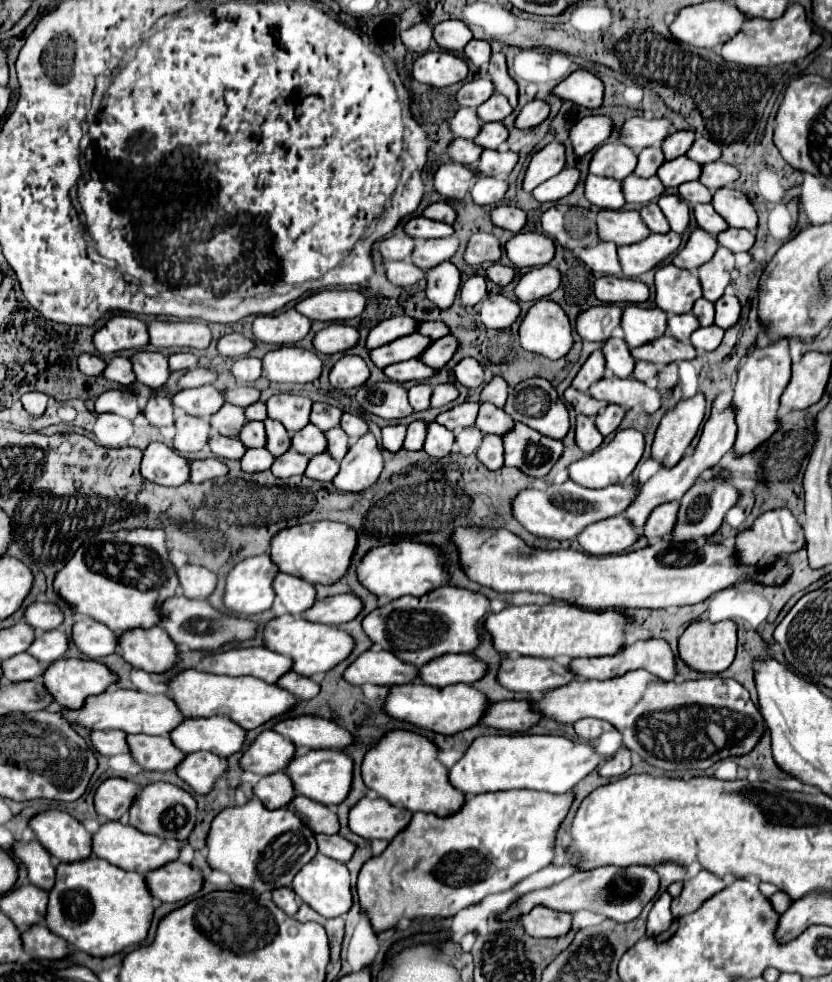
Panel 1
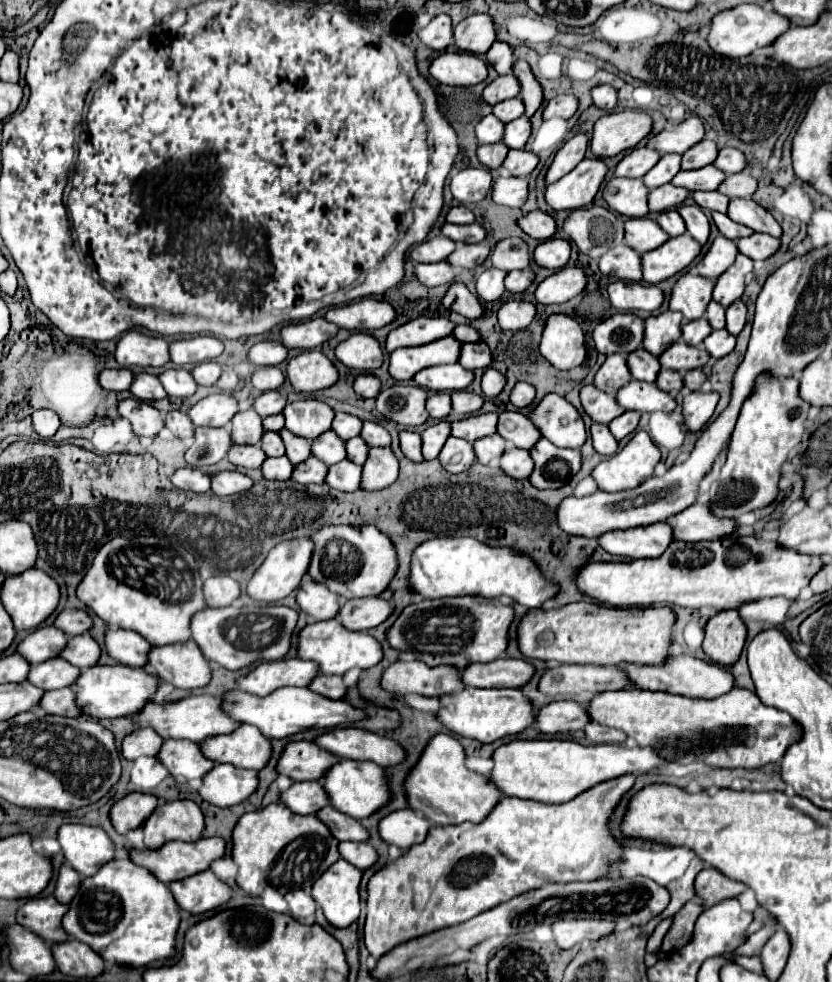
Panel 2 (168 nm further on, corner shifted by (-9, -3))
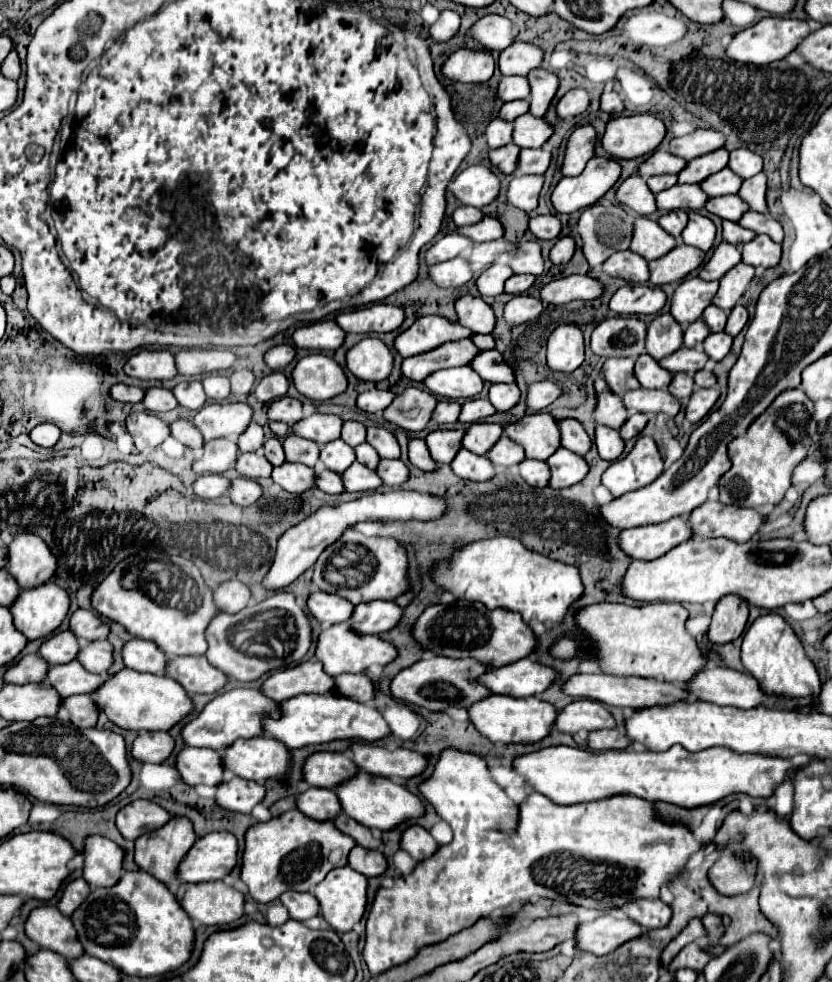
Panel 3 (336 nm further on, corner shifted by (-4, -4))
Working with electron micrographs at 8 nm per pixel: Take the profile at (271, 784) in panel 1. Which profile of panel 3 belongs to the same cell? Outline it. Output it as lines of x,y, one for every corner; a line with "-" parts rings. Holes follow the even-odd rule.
309,788
299,794
297,808
313,820
333,820
341,812
341,802
329,788

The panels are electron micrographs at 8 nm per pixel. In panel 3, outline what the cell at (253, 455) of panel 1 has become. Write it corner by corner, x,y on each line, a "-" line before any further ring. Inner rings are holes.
285,462
283,466
273,468
273,476
271,476
283,490
293,492
293,494
303,494
311,488
315,488
315,478
317,478
317,470
309,468
305,464
291,464

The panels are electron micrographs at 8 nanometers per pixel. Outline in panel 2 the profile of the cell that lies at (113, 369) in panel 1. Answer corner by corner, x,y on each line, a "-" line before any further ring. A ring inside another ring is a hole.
134,373
134,383
130,385
130,393
142,401
156,401
166,397
166,391
158,381
158,377
150,373

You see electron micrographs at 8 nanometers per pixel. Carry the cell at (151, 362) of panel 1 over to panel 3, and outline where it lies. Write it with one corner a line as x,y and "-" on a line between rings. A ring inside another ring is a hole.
181,382
173,388
173,394
177,396
179,404
183,408
189,408
189,410
199,410
205,406
207,402
207,396
205,396
205,390
201,386
201,382

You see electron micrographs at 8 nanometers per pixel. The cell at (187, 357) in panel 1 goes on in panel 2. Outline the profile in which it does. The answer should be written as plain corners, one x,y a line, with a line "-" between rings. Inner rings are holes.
206,361
206,363
198,363
190,373
198,385
210,387
216,383
216,379
220,377
222,371
220,371
220,365
216,361

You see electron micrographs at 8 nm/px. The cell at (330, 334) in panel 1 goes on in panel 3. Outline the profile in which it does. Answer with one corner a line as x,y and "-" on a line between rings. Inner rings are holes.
363,338
347,352
347,368
359,380
385,380
393,370
393,352
379,338

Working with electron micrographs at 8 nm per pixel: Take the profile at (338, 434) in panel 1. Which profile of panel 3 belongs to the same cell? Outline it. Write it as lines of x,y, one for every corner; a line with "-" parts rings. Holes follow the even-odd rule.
367,442
365,444
359,444
357,448
355,448
355,452
357,452
357,460
361,462
361,464
365,464
367,468
371,468
371,470
375,470
377,468
377,464
379,464
379,454
377,454
377,450
373,450

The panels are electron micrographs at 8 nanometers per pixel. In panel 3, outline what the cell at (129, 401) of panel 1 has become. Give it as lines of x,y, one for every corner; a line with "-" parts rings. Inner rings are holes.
133,412
127,416
127,430
139,450
151,446
157,448
165,438
169,438
169,426
149,412

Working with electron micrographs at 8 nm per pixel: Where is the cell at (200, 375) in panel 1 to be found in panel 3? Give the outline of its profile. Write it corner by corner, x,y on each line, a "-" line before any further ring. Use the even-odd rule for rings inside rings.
237,370
229,376
229,380
231,380
231,388
235,396
247,396
253,388
255,374
251,370

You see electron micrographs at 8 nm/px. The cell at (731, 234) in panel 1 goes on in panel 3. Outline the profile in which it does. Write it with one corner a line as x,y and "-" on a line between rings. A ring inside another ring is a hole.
755,236
753,242
747,242
743,246
743,262
749,266
761,266
761,268
773,268
781,260
781,244
773,242
769,236

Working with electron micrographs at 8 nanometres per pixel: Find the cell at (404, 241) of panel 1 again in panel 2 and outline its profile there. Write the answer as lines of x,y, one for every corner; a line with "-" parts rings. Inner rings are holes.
438,235
434,239
426,239
418,245
412,245
410,247
410,261
412,263
438,263
438,261
444,261
446,255
450,255
450,251
454,251
456,243

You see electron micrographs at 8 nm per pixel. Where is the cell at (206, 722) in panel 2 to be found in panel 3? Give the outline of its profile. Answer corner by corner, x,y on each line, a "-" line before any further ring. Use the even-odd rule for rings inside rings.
237,688
225,694
215,696
205,710
183,728
183,738
187,746
199,746
199,748
211,748
211,750
225,750
229,748
235,740
239,738
255,738
261,736
263,722
265,718
281,718
281,706
267,698
261,690
247,690
247,688

